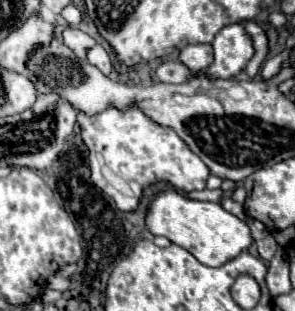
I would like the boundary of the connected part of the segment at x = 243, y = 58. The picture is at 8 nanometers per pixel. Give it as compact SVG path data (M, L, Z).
M230 24L230 26L222 28L216 34L216 38L212 40L212 48L214 48L214 62L204 70L204 74L208 78L234 78L236 74L240 74L246 68L246 62L254 54L252 40L246 36L242 24Z

